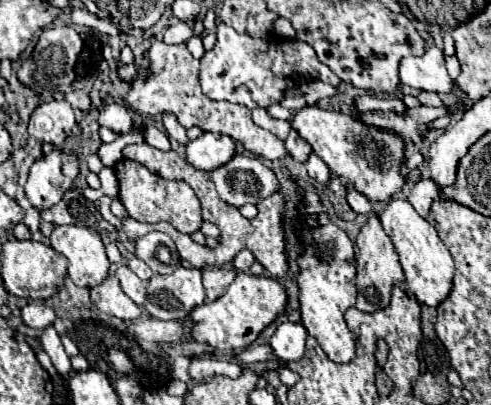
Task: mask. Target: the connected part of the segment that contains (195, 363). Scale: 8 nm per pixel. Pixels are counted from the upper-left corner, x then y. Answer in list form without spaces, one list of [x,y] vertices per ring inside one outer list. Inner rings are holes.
[[[193,358],[189,366],[189,374],[195,382],[203,382],[213,374],[225,374],[229,378],[237,378],[241,374],[241,366],[227,360],[213,360],[213,358]]]

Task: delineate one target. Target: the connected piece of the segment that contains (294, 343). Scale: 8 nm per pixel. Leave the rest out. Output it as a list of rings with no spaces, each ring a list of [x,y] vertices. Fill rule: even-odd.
[[[283,322],[277,326],[269,344],[283,362],[289,362],[289,360],[303,358],[305,340],[307,340],[307,330],[303,328],[303,324]]]

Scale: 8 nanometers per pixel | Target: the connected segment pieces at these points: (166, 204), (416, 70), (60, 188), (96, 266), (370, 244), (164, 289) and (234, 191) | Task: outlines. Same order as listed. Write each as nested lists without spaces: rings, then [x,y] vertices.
[[[119,160],[115,164],[115,176],[119,180],[119,200],[123,202],[125,210],[129,216],[137,222],[169,222],[173,224],[179,232],[193,234],[195,230],[201,228],[201,206],[195,196],[195,192],[179,180],[165,180],[153,172],[149,172],[145,166],[133,160]]]
[[[449,32],[443,36],[443,42],[443,50],[431,46],[423,56],[407,56],[399,62],[399,80],[403,86],[437,94],[453,92],[455,82],[449,78],[443,60],[443,56],[451,56],[455,52],[453,38]]]
[[[51,150],[33,162],[25,184],[27,200],[35,208],[57,204],[67,190],[73,188],[79,176],[79,158],[65,150]]]
[[[55,226],[49,240],[51,248],[69,260],[69,278],[77,286],[93,288],[105,280],[109,260],[97,230],[87,226]]]
[[[370,216],[367,223],[361,228],[357,236],[357,308],[363,312],[375,312],[381,310],[389,304],[389,296],[391,296],[391,288],[405,282],[403,276],[403,268],[399,264],[399,254],[395,252],[393,242],[385,233],[380,220],[377,216]]]
[[[179,266],[169,276],[155,274],[147,284],[145,310],[159,320],[181,320],[205,302],[201,272]]]
[[[235,154],[227,164],[215,168],[211,180],[219,198],[235,208],[257,204],[279,188],[275,174],[263,166],[259,158],[245,158],[239,154]]]

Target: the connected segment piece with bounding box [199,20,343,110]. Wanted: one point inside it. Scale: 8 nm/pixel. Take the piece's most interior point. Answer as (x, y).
(256, 72)

